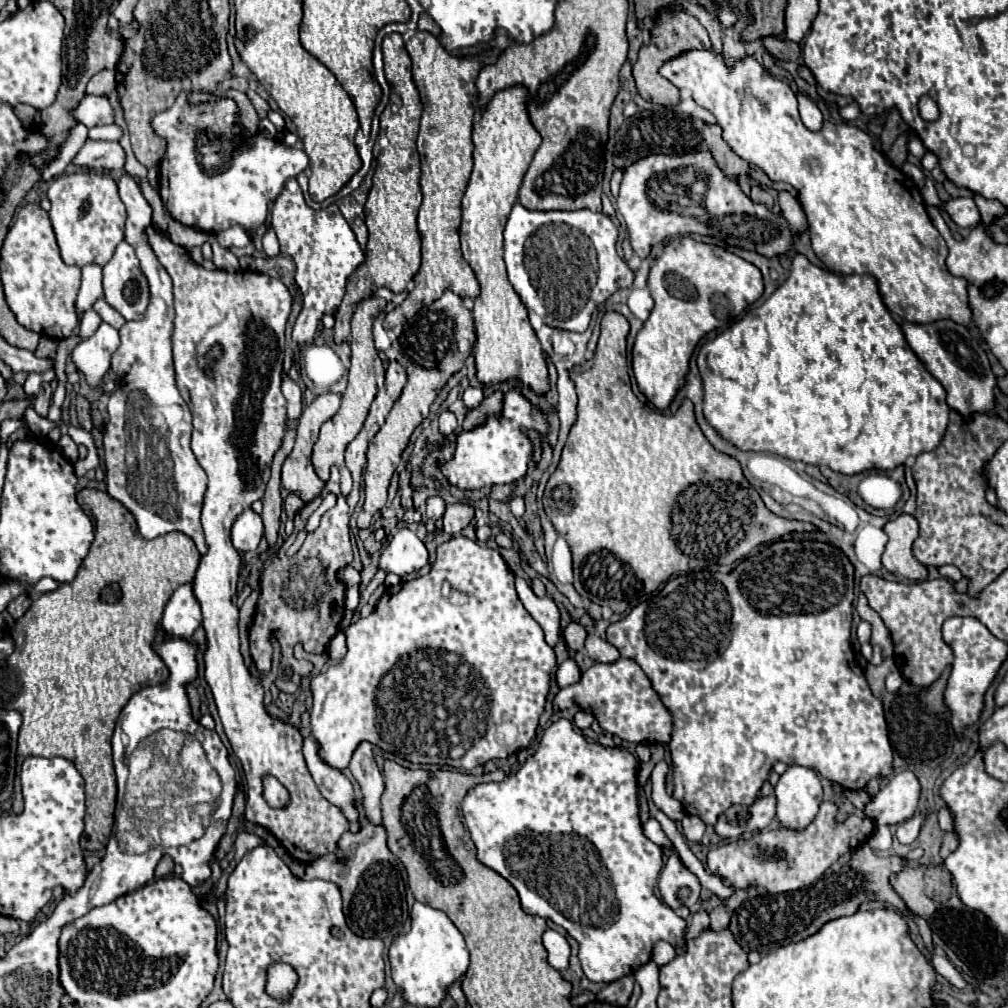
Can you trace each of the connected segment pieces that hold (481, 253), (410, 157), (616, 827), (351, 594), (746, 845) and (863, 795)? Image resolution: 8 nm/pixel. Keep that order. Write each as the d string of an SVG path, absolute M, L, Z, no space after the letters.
M512 86L510 90L500 90L490 106L486 106L480 120L476 120L472 130L474 140L474 168L468 182L468 190L462 200L462 254L480 282L480 296L474 300L474 322L476 322L476 378L482 386L504 384L508 380L520 380L530 386L536 394L546 394L550 390L546 360L542 356L540 342L528 322L526 306L522 306L518 294L508 282L506 266L502 258L502 230L506 226L508 214L518 200L518 190L522 178L538 150L542 138L530 126L526 118L526 90L522 86Z
M388 34L382 42L382 53L384 74L392 86L390 104L396 104L398 112L380 116L378 140L388 140L388 144L376 142L374 146L376 174L364 206L366 226L370 232L366 246L366 262L348 278L346 296L336 312L336 326L334 326L336 344L342 344L348 338L350 318L354 314L354 308L360 300L366 298L366 292L362 292L356 286L358 278L370 276L374 280L374 288L386 286L394 294L400 294L408 288L408 284L412 282L412 278L420 268L420 234L416 228L416 216L418 216L418 206L422 202L422 192L420 192L420 158L416 152L416 136L422 114L422 102L410 74L410 56L406 54L404 48L404 36Z
M556 720L554 724L550 724L550 728L546 728L536 752L526 760L526 764L518 772L508 774L502 782L476 784L474 788L468 790L468 794L462 800L462 814L466 820L466 828L472 834L472 842L478 850L478 860L482 864L486 864L488 868L496 870L500 876L504 876L516 888L516 892L520 896L522 910L526 914L550 918L554 924L562 926L580 944L578 958L582 962L582 970L584 970L586 978L592 982L606 982L608 984L608 982L614 982L626 974L634 974L642 964L646 964L652 958L652 948L658 940L672 944L676 950L686 946L686 930L688 930L686 920L680 918L672 908L668 908L662 900L658 900L654 896L654 884L658 882L658 874L664 866L662 848L656 846L654 842L650 842L642 832L642 824L638 818L636 774L638 774L638 758L634 754L620 750L620 748L606 748L606 746L600 746L594 742L586 742L582 738L582 734L574 732L572 722Z
M358 582L358 584L354 584L346 590L346 608L350 612L356 612L358 604L360 604L360 598L362 598L362 590L360 590L360 582Z
M831 801L822 802L818 818L804 830L768 830L758 832L750 840L730 842L718 848L712 848L708 854L708 870L718 876L724 884L736 890L758 888L768 894L786 894L810 886L816 882L838 858L848 856L860 844L864 844L872 830L874 822L866 816L850 814L844 822L836 822L838 806Z
M862 790L862 792L844 792L846 794L846 798L858 808L858 810L862 810L862 806L866 806L866 802L868 802L868 798L870 798L870 794L866 792L866 790Z

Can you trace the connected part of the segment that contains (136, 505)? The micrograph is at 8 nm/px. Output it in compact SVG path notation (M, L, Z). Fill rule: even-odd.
M124 176L120 178L118 188L128 210L126 242L134 248L140 268L148 278L150 304L140 320L128 320L120 328L120 346L112 354L112 372L126 374L126 382L112 392L108 402L110 418L104 434L106 486L108 494L132 512L142 538L152 540L178 530L190 536L196 542L200 556L204 556L208 548L202 534L200 510L208 480L190 450L192 414L176 388L172 364L172 280L148 242L146 228L150 226L152 208L144 200L138 184L130 176Z

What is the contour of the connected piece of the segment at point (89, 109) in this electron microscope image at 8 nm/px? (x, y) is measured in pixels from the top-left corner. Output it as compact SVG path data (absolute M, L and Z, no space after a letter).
M86 94L76 108L76 118L86 128L112 124L114 122L114 108L106 96L94 96Z

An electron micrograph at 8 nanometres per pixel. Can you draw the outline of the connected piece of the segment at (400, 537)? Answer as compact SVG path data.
M400 528L382 548L378 558L380 570L398 576L418 572L424 564L428 564L428 550L424 542L408 528Z

